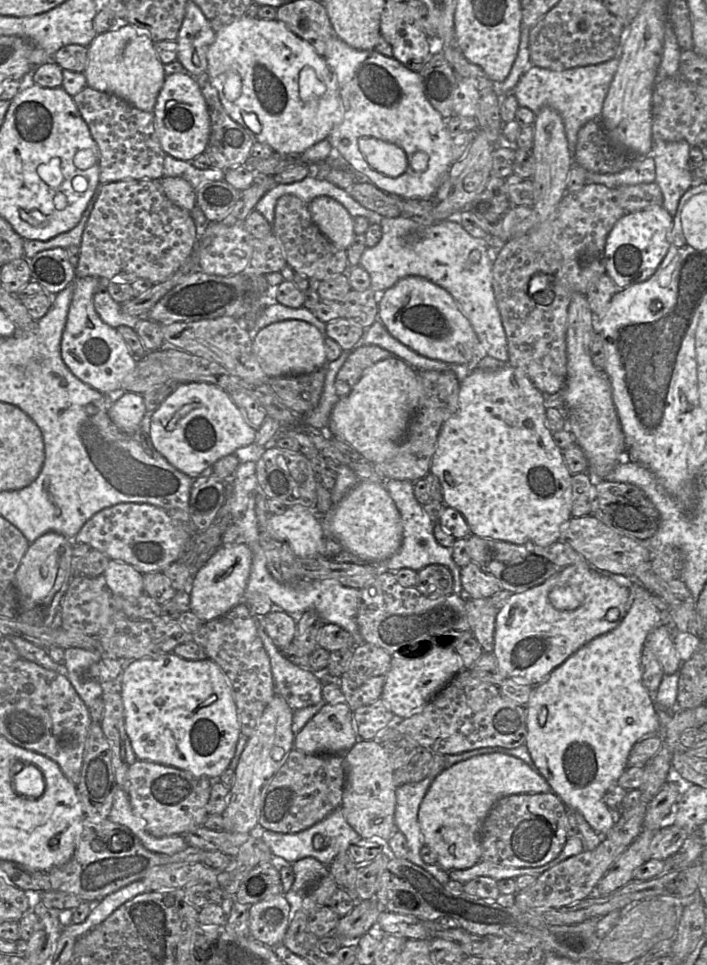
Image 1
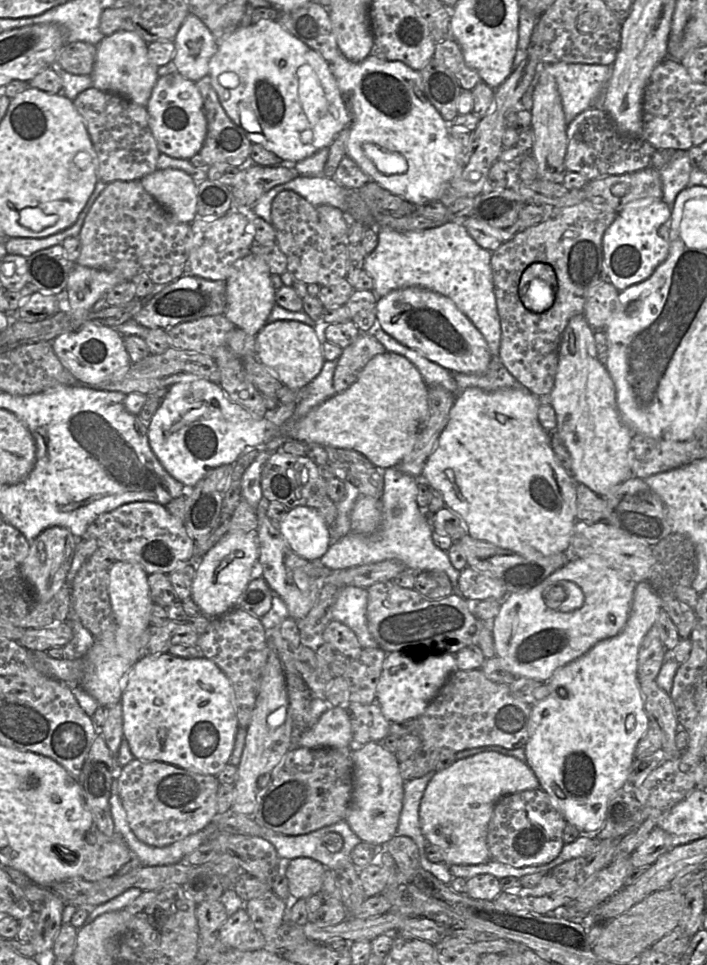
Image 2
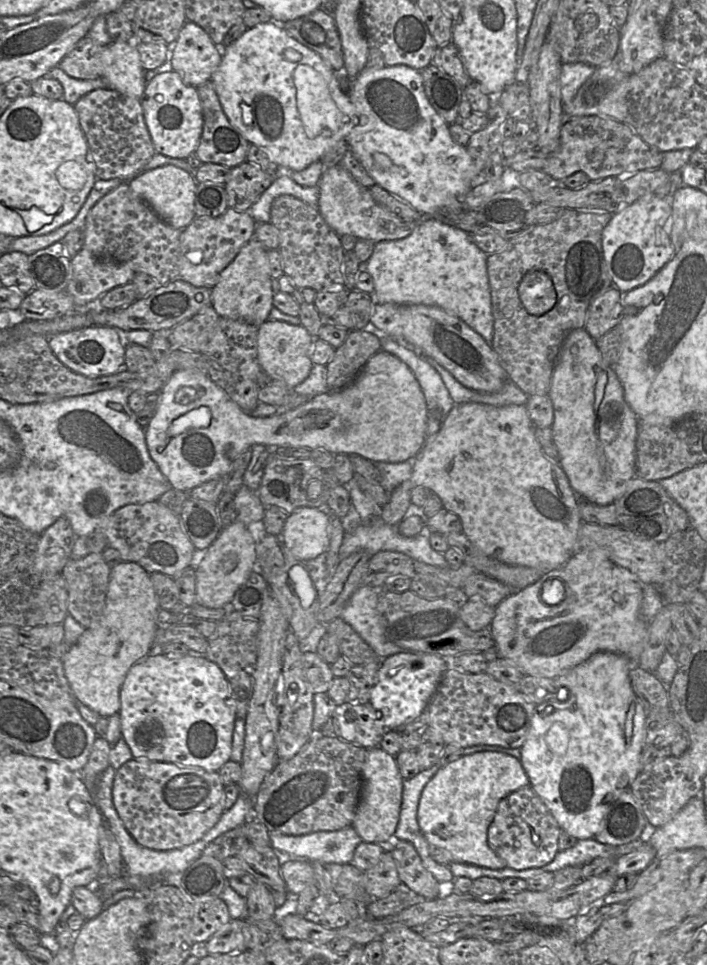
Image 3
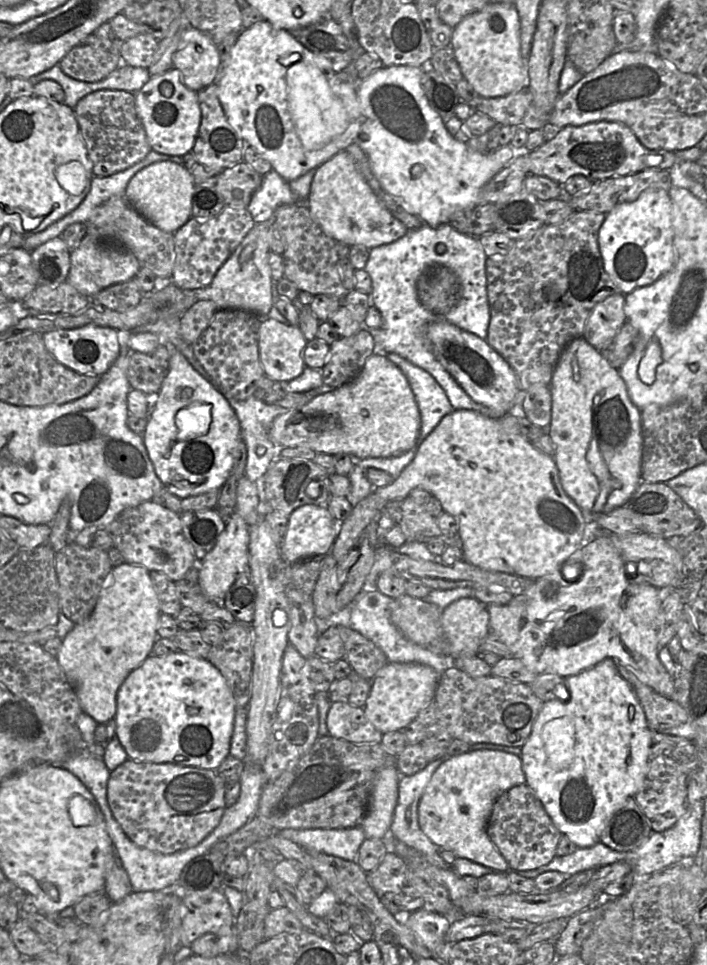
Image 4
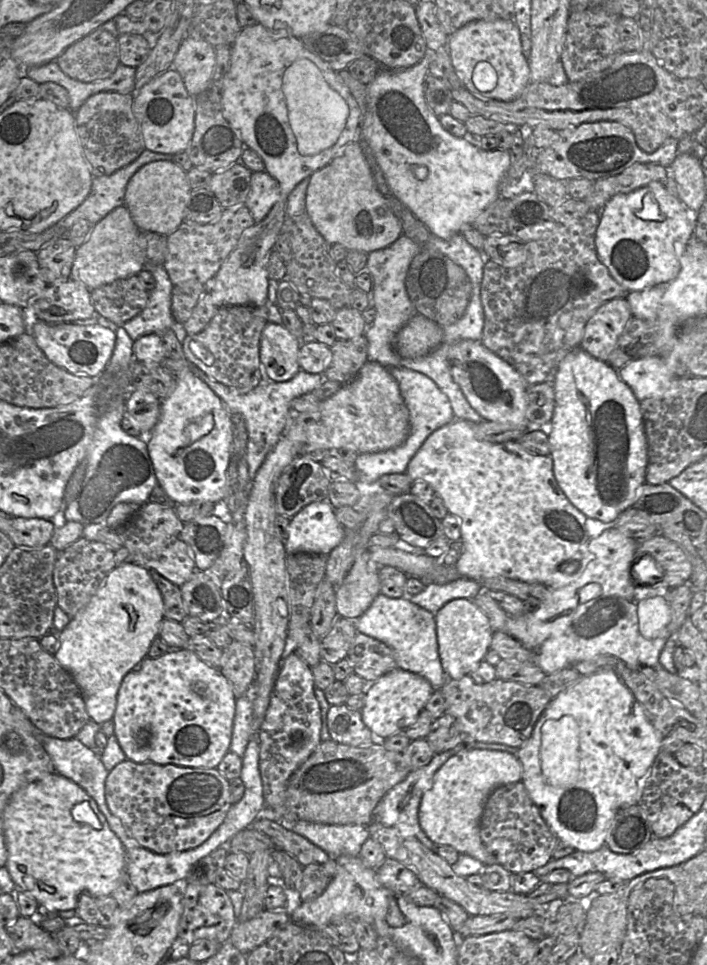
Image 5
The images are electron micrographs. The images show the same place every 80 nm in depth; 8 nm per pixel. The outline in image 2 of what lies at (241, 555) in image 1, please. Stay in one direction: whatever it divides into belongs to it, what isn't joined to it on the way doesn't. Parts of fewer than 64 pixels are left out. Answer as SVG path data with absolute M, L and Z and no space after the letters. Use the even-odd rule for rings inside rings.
M256 531L227 533L196 564L191 598L203 616L216 618L237 607L237 602L251 580L253 565L258 561Z

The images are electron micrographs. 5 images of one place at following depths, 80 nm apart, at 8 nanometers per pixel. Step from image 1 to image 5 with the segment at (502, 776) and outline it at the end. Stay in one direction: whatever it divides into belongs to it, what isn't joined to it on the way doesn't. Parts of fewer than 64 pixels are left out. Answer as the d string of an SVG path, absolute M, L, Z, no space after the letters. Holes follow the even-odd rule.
M488 749L463 750L451 756L435 773L432 787L422 797L419 824L437 846L450 845L485 865L498 863L480 837L480 820L488 796L499 786L521 781L522 767L514 754Z

